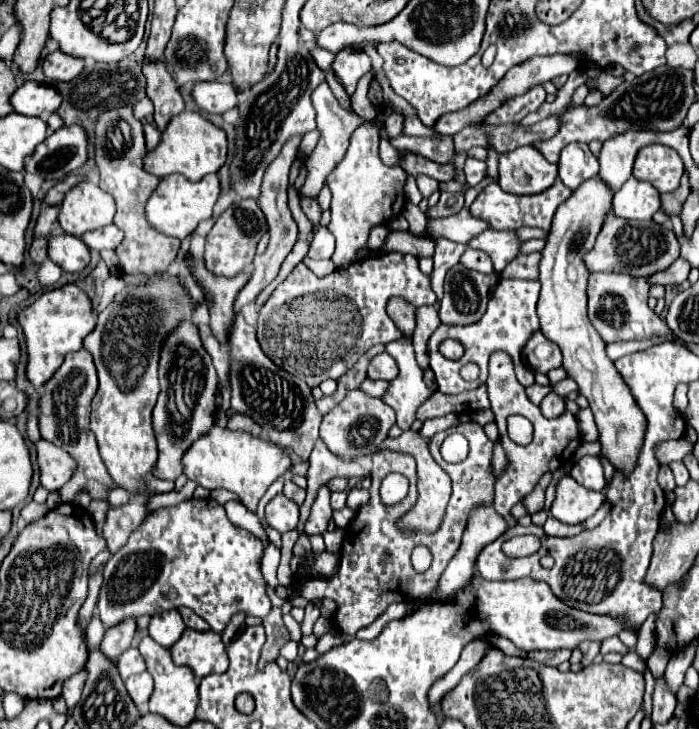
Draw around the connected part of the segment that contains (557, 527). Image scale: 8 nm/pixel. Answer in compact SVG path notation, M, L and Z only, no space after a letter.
M547 517L547 527L543 525L543 529L547 531L547 535L551 535L551 537L575 537L575 535L579 535L581 531L583 531L583 527L581 525L565 525L565 523L561 523L561 521L557 521L555 517Z

